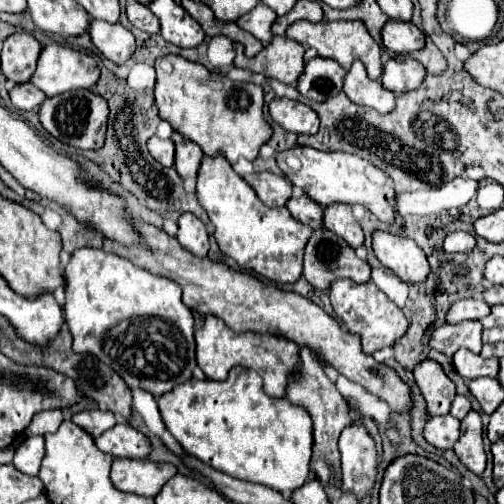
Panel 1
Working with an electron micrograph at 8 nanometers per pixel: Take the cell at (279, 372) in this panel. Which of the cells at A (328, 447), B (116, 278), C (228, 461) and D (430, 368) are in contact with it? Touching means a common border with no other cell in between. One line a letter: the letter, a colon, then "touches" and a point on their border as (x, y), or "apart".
A: touches (297, 372)
B: touches (195, 349)
C: touches (258, 375)
D: apart

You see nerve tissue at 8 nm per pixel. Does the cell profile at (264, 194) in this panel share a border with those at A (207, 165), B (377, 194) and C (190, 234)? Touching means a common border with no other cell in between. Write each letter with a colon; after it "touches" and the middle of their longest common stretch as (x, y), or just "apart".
A: touches (258, 197)
B: touches (287, 179)
C: apart

